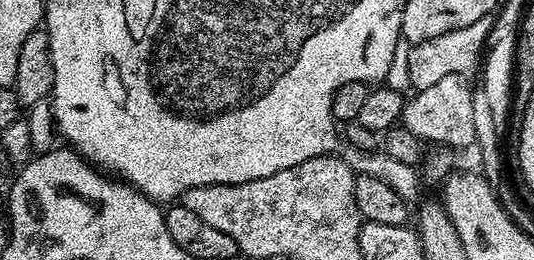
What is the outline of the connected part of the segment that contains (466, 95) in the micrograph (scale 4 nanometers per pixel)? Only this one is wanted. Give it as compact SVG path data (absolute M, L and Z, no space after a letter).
M458 74L448 75L431 84L430 87L419 90L414 96L409 96L404 102L404 116L402 118L403 128L409 129L413 136L419 137L425 143L433 141L436 147L447 147L449 150L464 149L477 144L478 125L476 125L476 105L472 102L472 89L469 82Z

